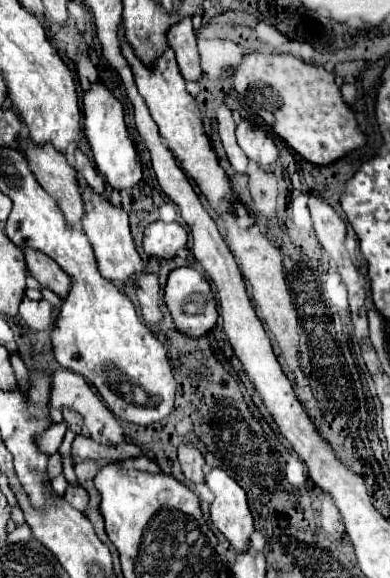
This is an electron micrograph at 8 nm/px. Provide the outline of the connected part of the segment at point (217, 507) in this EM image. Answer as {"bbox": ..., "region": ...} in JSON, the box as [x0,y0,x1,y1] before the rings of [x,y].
{"bbox":[206,468,254,552],"region":[[[212,468],[206,474],[206,484],[214,494],[214,502],[210,506],[212,524],[238,552],[242,552],[248,546],[250,534],[254,532],[246,492],[222,468]]]}

